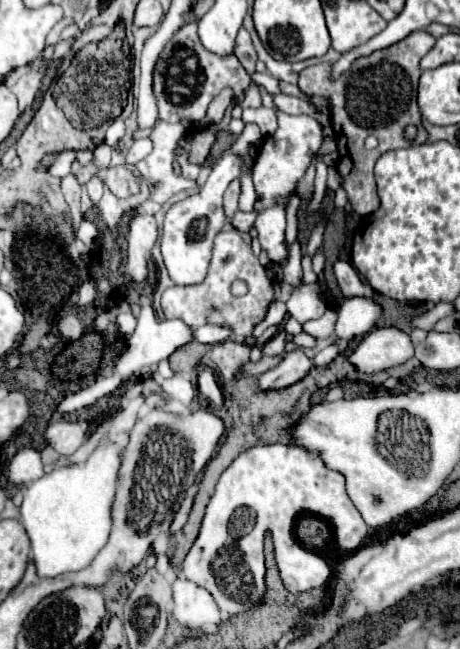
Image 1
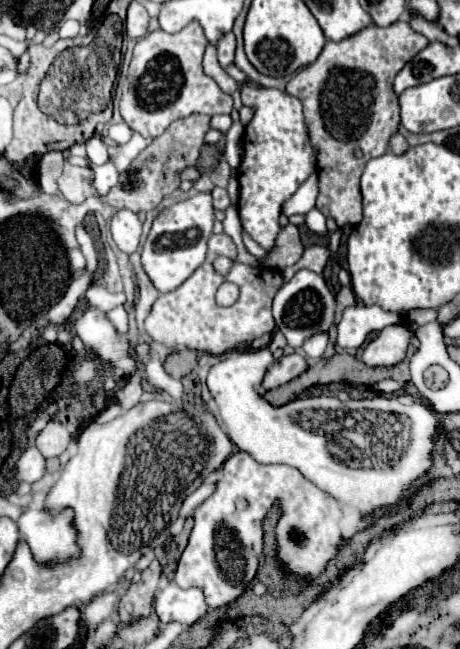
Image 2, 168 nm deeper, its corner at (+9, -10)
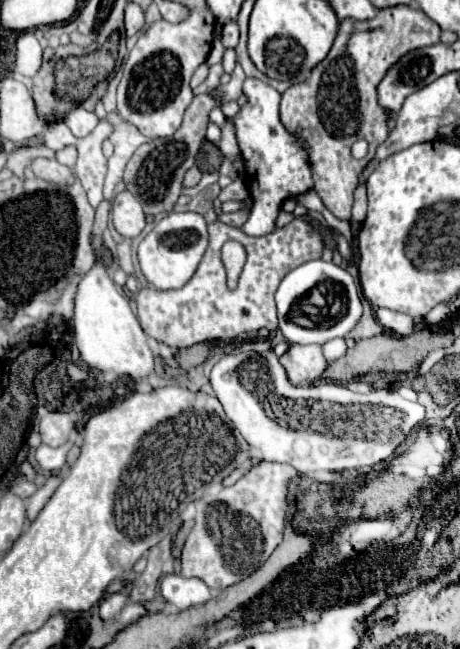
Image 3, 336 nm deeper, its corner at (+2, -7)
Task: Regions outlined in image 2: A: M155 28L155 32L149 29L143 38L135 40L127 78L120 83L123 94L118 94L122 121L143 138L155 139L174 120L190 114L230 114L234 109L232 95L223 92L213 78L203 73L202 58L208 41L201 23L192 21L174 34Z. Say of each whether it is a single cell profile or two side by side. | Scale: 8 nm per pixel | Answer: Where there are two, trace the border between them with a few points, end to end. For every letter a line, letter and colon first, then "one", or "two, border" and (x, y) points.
A: one

